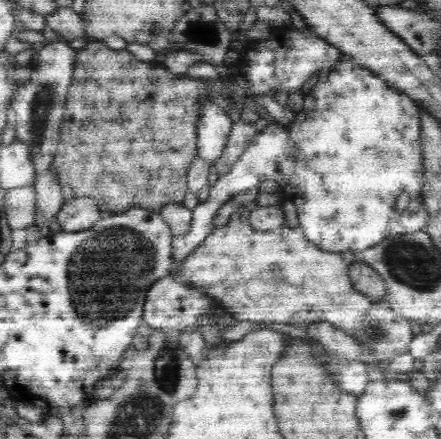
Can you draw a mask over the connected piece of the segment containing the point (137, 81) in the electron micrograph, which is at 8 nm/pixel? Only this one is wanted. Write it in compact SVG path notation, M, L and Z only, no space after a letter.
M88 37L85 40L85 47L76 50L73 81L66 93L65 119L51 167L62 187L64 201L90 197L99 205L100 211L110 211L112 214L126 212L135 206L144 206L160 213L167 203L182 203L188 192L188 169L197 151L197 121L204 102L210 99L227 113L234 104L239 109L243 105L252 110L258 104L237 86L237 82L228 83L220 79L224 90L219 91L215 89L215 83L187 75L173 75L160 63L140 61L126 49L112 50L101 39Z

